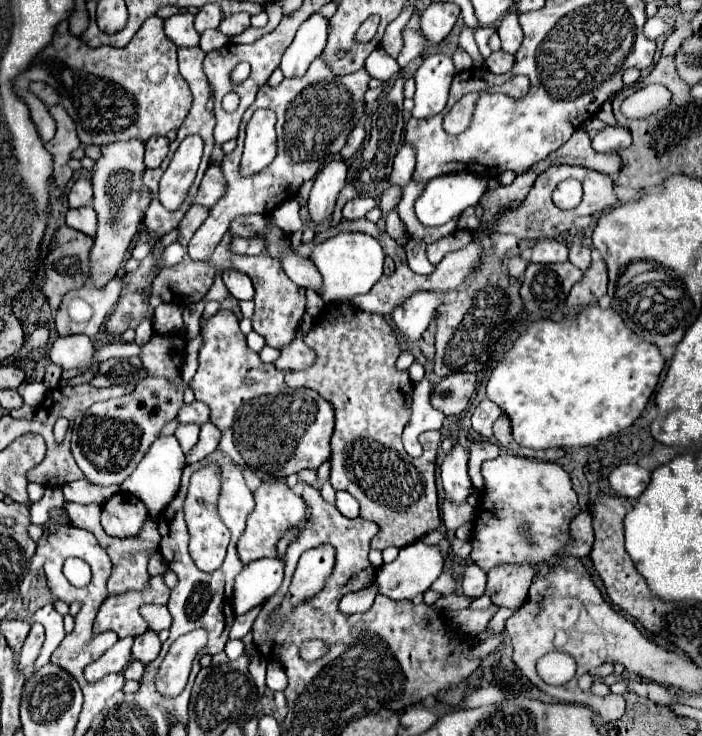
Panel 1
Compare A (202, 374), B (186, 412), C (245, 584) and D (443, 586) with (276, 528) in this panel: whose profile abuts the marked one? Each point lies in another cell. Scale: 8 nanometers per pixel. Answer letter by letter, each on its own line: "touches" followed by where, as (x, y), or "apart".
A: touches (273, 478)
B: apart
C: touches (259, 559)
D: apart

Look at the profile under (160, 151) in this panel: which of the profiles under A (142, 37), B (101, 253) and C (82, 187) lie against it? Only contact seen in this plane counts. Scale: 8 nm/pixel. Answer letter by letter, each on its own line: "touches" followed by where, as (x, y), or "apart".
A: touches (155, 135)
B: touches (143, 155)
C: apart

